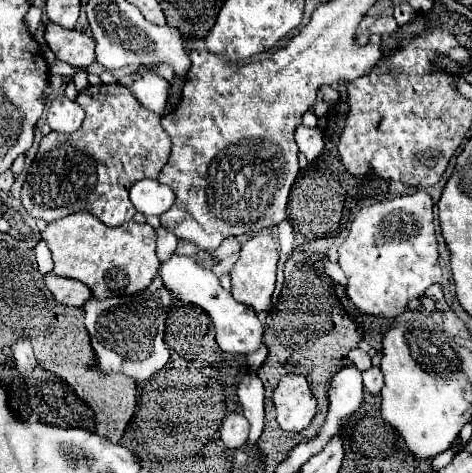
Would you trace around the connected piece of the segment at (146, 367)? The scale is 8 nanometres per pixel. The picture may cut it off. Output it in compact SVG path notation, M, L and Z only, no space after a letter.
M154 278L152 284L132 296L118 296L106 300L90 298L84 308L84 324L92 338L92 348L96 352L98 368L104 372L122 372L138 382L152 378L160 372L168 358L166 350L166 314L170 304L174 304L174 294L162 286L162 278Z

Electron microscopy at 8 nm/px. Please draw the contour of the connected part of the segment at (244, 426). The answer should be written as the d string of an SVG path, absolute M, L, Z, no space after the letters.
M232 412L224 418L224 424L222 424L222 442L228 446L228 448L240 448L246 444L248 440L248 430L250 430L250 424L248 420L244 418L244 414L240 412Z

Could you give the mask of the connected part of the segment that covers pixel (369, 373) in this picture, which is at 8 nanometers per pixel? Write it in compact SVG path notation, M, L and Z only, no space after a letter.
M368 368L368 370L364 370L362 372L362 380L364 380L364 386L366 386L366 390L370 394L380 394L382 384L384 384L380 368Z

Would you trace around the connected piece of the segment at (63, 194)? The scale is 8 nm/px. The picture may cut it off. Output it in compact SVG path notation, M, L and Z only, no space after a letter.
M100 84L88 86L76 98L76 102L84 108L86 118L80 130L68 136L44 136L40 140L36 158L28 170L26 182L22 186L22 206L34 218L42 218L46 222L60 220L62 216L86 210L100 218L106 226L120 226L130 222L136 214L128 190L136 180L156 178L170 156L170 138L160 126L160 116L144 110L132 92L120 84Z

